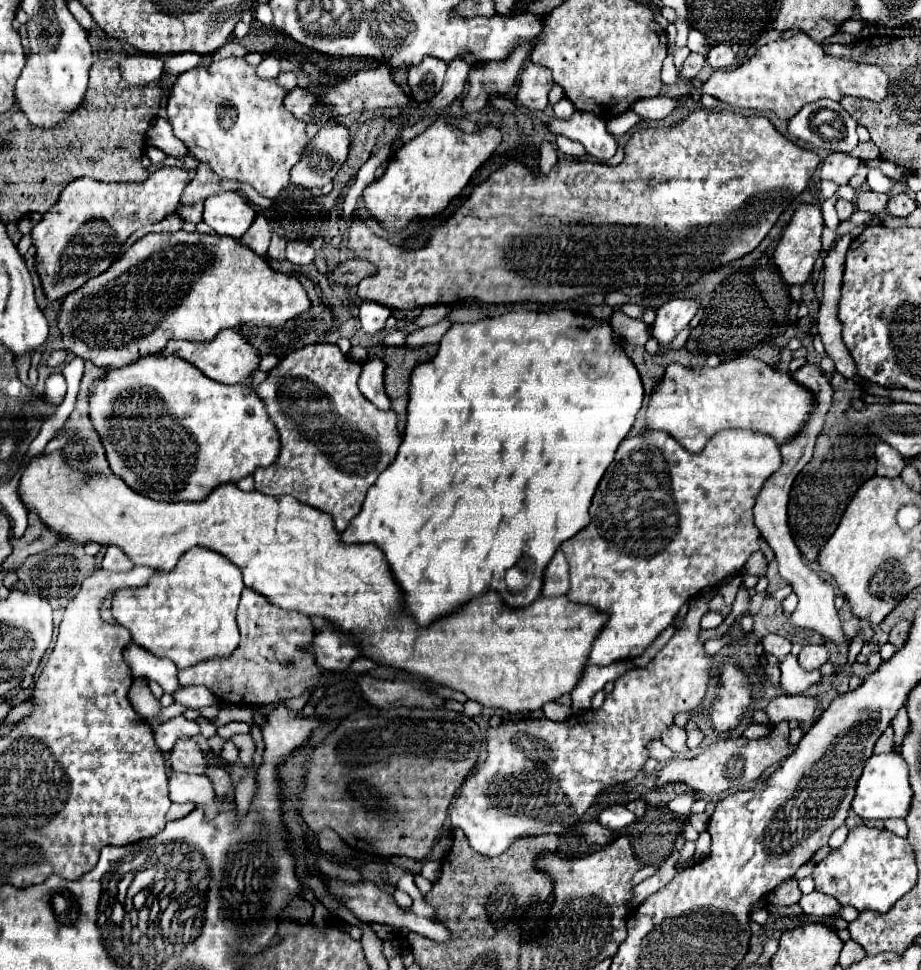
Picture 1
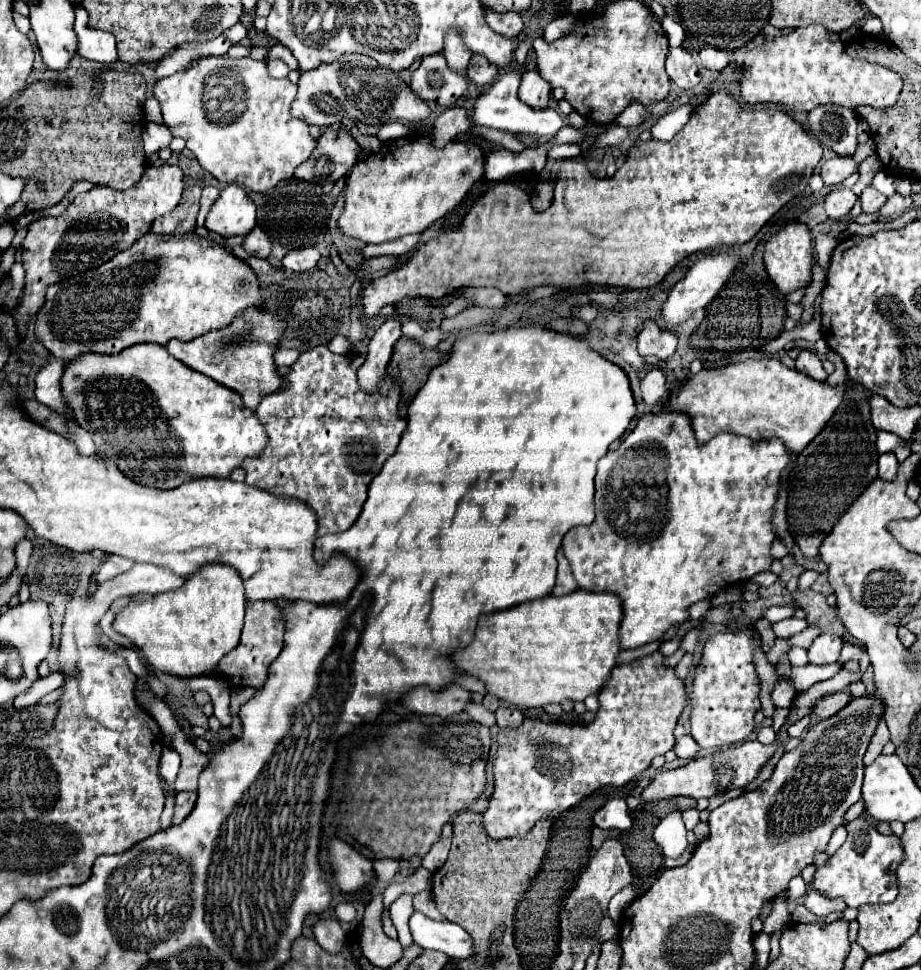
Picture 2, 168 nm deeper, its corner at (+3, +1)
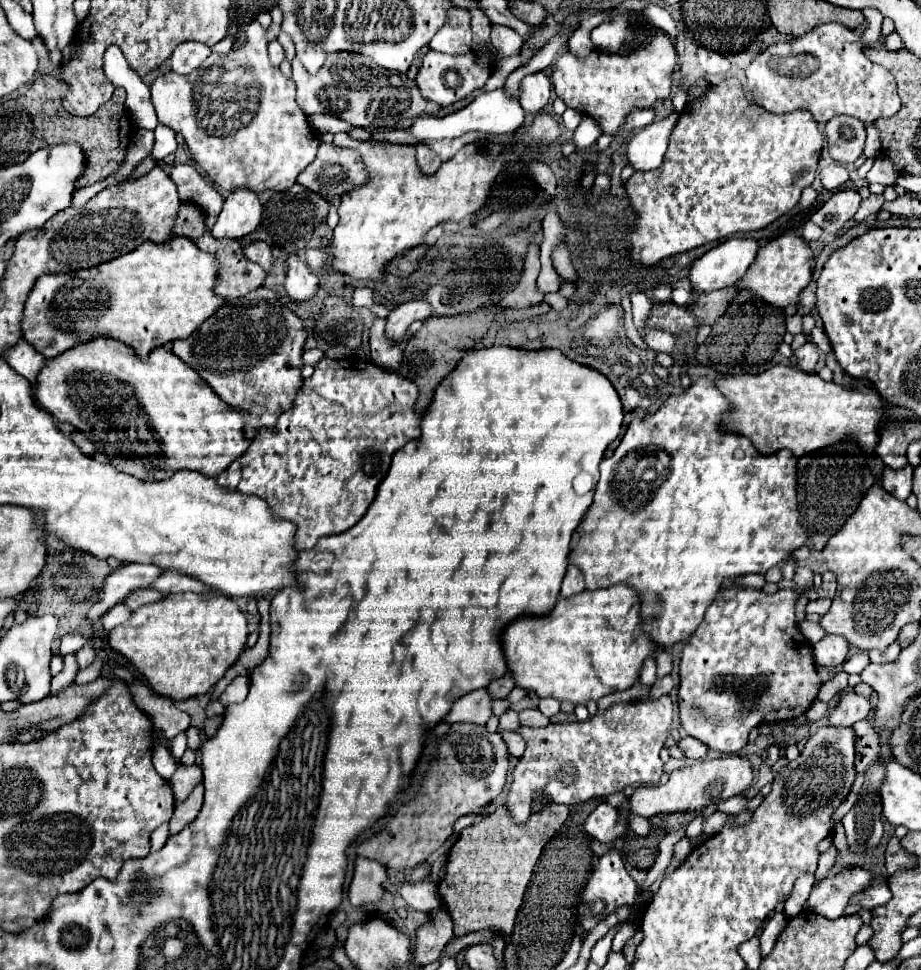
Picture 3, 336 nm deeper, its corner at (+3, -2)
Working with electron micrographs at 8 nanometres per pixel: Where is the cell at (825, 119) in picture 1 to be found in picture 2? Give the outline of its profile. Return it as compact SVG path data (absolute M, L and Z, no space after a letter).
M839 105L815 107L807 113L807 131L827 149L841 157L857 149L857 117L851 109Z

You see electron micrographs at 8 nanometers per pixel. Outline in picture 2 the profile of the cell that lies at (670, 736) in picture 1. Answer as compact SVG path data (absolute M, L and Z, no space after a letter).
M683 735L683 737L679 737L679 739L675 741L673 751L675 751L677 757L681 757L681 759L693 759L693 757L697 755L697 751L699 751L699 745L695 743L695 739L693 739L691 735Z

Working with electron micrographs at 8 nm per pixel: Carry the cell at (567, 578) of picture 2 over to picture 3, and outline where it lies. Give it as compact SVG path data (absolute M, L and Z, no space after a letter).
M569 566L567 568L567 574L563 578L563 586L561 586L561 596L575 596L579 592L585 590L585 580L583 580L583 574L577 566Z

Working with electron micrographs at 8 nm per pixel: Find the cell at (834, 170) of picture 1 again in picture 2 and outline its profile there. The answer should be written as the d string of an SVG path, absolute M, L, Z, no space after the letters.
M831 157L821 163L821 177L827 185L839 185L847 177L851 177L857 171L857 161L853 157Z

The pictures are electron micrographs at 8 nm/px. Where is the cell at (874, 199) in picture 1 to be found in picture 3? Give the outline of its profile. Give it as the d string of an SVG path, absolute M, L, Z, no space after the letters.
M871 194L867 200L863 200L863 202L861 202L861 206L859 206L857 214L853 216L853 218L855 218L855 222L865 222L865 220L869 220L869 218L877 216L877 214L881 212L883 202L885 202L885 198L883 198L881 194L879 194L879 196Z

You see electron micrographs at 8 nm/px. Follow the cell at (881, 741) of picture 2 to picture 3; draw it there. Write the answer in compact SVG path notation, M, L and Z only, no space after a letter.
M867 720L855 722L853 732L855 732L855 772L865 772L867 764L879 758L879 734Z

